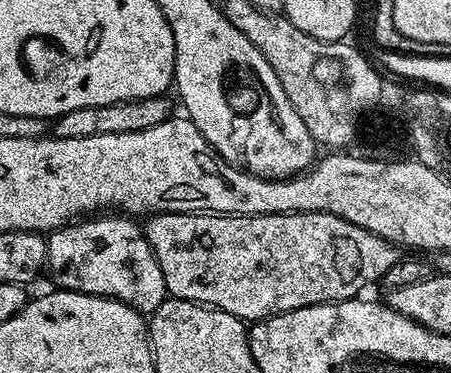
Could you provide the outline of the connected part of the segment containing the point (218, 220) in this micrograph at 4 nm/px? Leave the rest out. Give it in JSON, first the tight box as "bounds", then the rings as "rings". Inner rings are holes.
{"bounds":[144,213,399,323],"rings":[[[156,213],[147,216],[144,221],[144,232],[152,251],[156,255],[156,263],[160,263],[160,271],[164,271],[166,292],[170,297],[178,297],[182,301],[196,301],[200,305],[209,305],[212,309],[223,309],[232,315],[242,318],[247,323],[261,321],[276,313],[287,313],[309,305],[328,305],[336,301],[349,301],[357,298],[365,285],[373,281],[381,282],[388,270],[398,262],[399,250],[390,241],[380,235],[372,235],[372,231],[364,231],[364,227],[356,227],[344,219],[331,213],[273,213],[272,215],[219,215],[204,213]]]}

